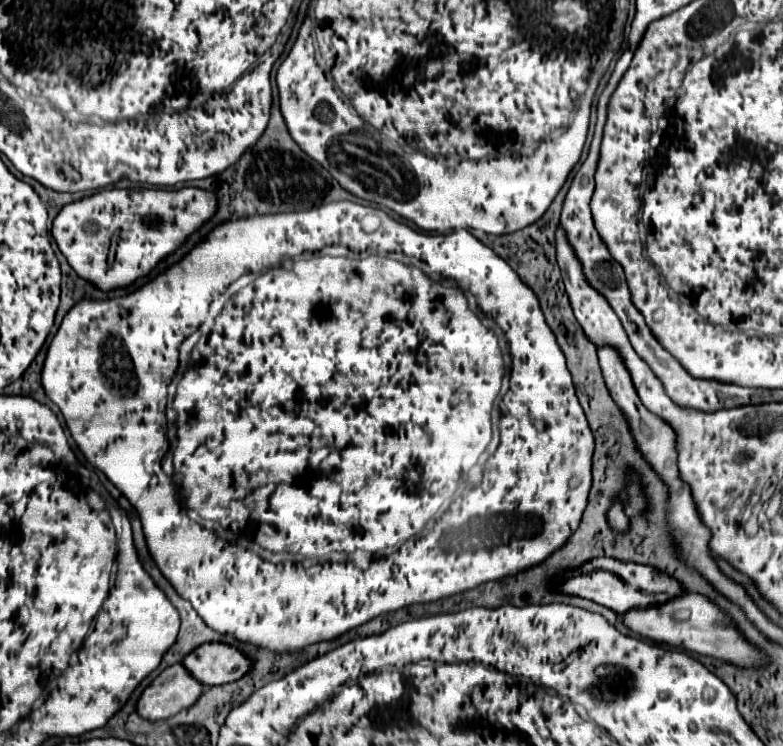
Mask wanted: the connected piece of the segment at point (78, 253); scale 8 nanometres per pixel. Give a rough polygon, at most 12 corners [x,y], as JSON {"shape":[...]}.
{"shape":[[198,187],[102,189],[50,235],[84,281],[124,289],[218,211]]}

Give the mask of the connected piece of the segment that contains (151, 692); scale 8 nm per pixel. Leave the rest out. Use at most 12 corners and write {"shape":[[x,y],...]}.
{"shape":[[182,663],[164,669],[138,701],[148,721],[192,707],[204,685]]}

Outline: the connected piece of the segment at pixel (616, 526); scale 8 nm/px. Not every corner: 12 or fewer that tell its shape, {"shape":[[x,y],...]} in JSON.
{"shape":[[614,503],[608,511],[614,531],[628,529],[628,517],[622,503]]}

